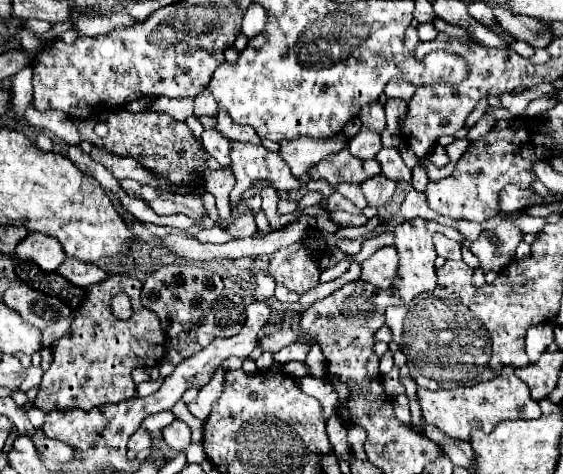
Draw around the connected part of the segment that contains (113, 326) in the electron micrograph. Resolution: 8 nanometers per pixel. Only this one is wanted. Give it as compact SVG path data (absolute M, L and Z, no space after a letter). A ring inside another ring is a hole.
M109 276L107 280L103 280L101 284L95 284L87 290L85 294L85 302L73 310L73 322L71 322L71 332L65 338L59 338L53 342L51 352L53 352L53 366L47 374L43 374L37 398L35 398L35 406L41 408L43 412L51 412L51 410L61 410L61 408L81 408L81 410L91 410L95 406L101 404L117 404L121 400L131 400L137 396L137 384L131 378L131 372L135 368L151 368L151 366L159 366L165 358L165 334L161 330L161 322L157 320L157 316L153 316L153 312L145 312L145 308L141 308L141 282L129 276ZM117 292L125 292L131 298L133 304L133 316L123 322L117 320L111 314L109 308L109 300L117 294Z

